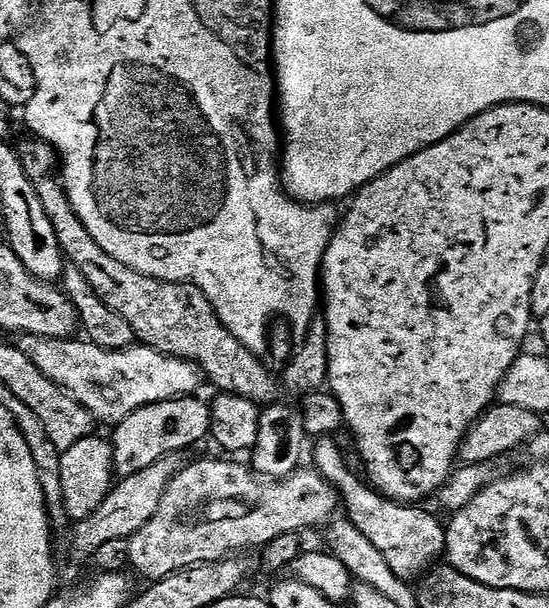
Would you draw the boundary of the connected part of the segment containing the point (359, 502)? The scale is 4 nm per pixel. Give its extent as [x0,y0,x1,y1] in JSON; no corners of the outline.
[313,437,445,582]

